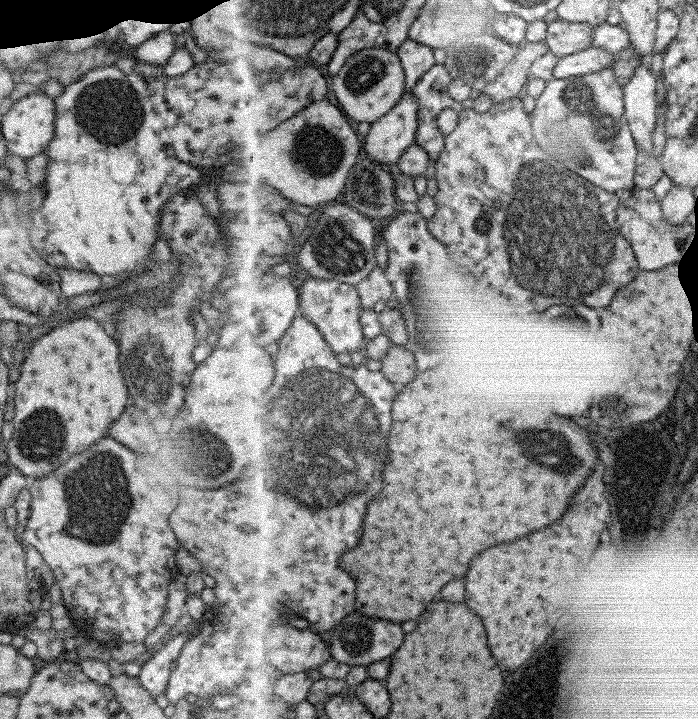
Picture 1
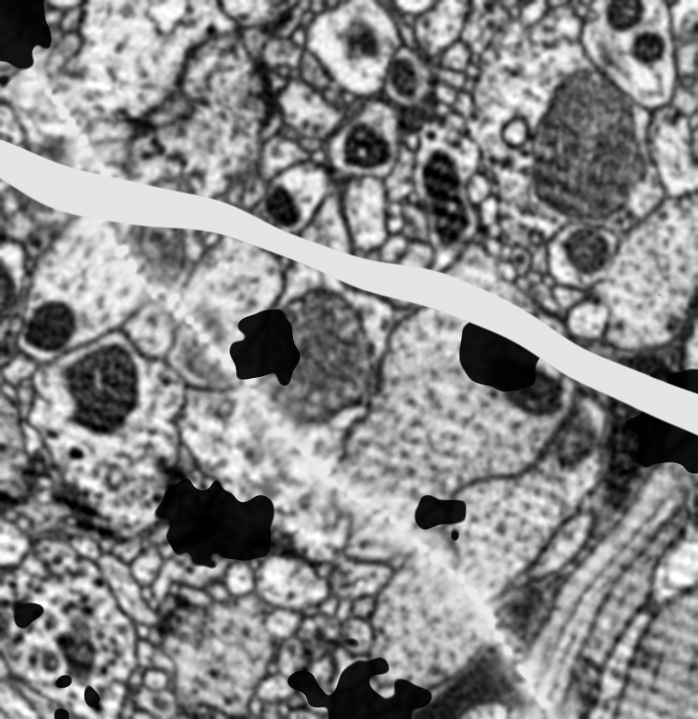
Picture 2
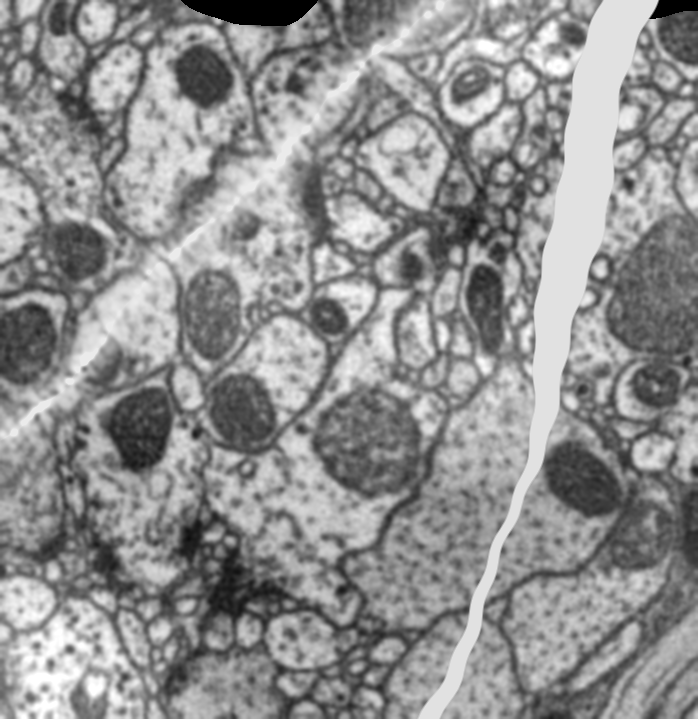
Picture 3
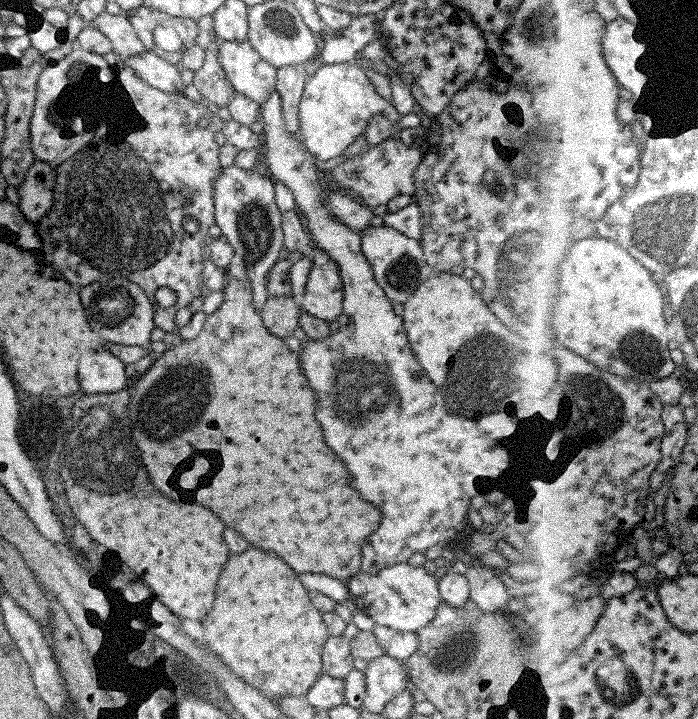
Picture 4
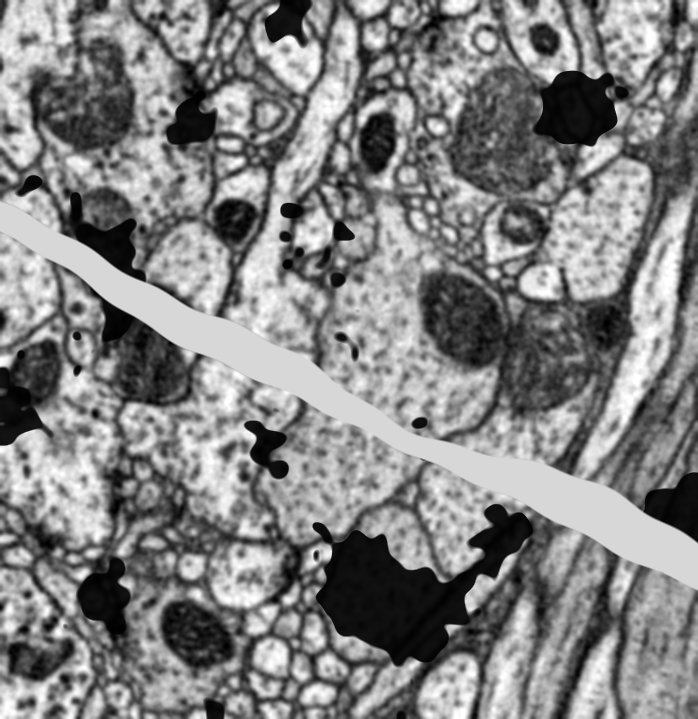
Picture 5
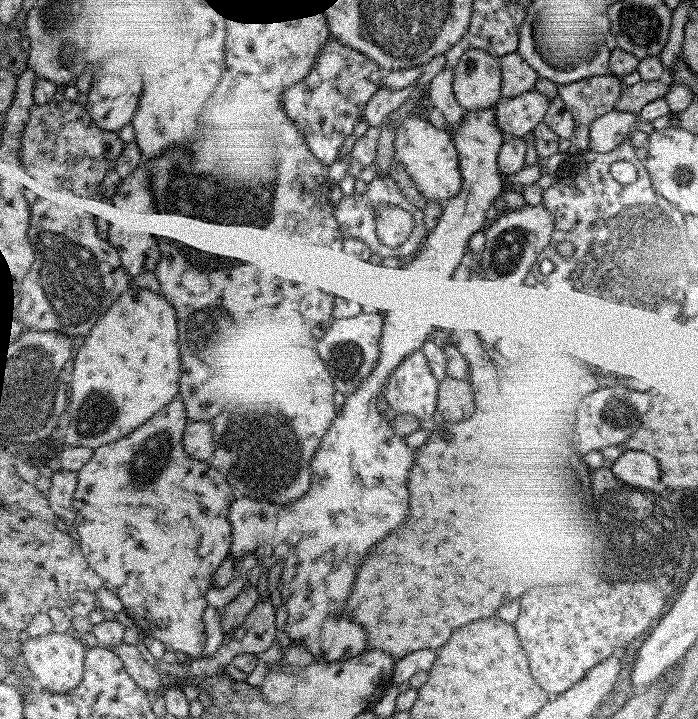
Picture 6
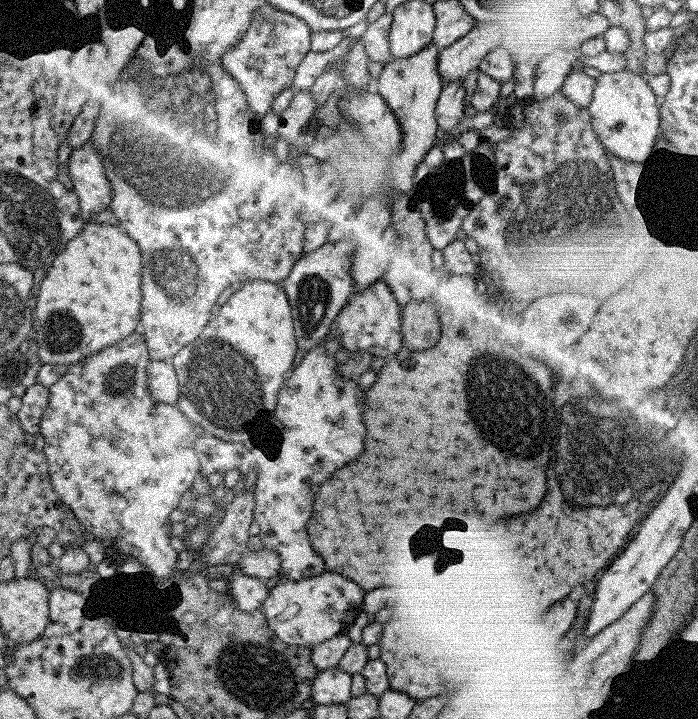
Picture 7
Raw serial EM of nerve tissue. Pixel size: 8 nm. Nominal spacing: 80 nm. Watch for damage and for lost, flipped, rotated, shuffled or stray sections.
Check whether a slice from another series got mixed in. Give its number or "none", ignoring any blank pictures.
none

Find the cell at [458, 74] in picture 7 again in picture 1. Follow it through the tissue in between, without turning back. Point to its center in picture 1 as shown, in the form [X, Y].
[391, 137]

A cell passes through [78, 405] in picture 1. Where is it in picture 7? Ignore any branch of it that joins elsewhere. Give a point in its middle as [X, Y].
[91, 299]

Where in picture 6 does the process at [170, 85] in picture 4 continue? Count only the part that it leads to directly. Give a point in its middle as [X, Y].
[610, 131]

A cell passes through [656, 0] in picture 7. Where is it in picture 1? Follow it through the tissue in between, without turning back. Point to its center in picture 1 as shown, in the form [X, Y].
[587, 2]

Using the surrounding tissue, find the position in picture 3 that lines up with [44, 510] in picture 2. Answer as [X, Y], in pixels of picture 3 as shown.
[73, 565]

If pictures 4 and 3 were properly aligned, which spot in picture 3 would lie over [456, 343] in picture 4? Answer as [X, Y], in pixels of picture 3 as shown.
[269, 383]

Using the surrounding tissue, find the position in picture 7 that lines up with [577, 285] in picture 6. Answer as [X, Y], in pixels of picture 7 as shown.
[511, 244]

